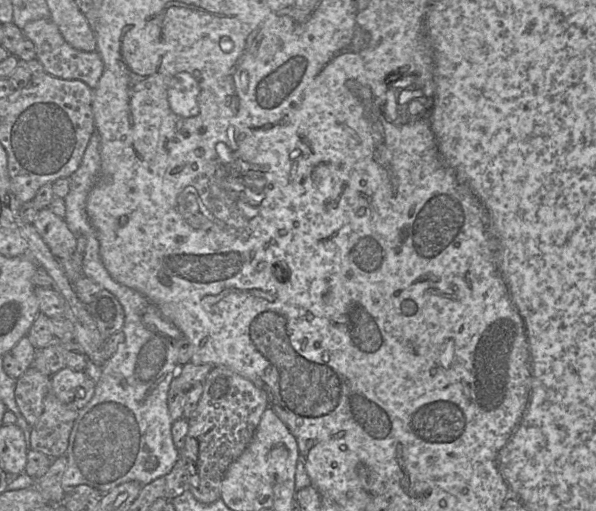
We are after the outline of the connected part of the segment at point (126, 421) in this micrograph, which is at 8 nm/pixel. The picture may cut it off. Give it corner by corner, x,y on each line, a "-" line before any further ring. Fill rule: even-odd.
95,131
79,168
68,178
70,190
63,198
66,207
66,216
63,219
76,236
82,235
87,239
81,274
111,292
122,305
125,314
122,332
125,339
103,365
92,399
77,411
65,454
67,465
62,478
62,486
66,491
66,488
87,485
105,493
129,481
138,482
140,485
149,484
172,470
179,458
179,450
172,440
173,420
169,414
167,397
171,382
182,365
178,365
176,359
174,338
177,329
174,325
144,295
114,280
101,260
99,240
86,211
87,198
99,171
99,161
100,142

